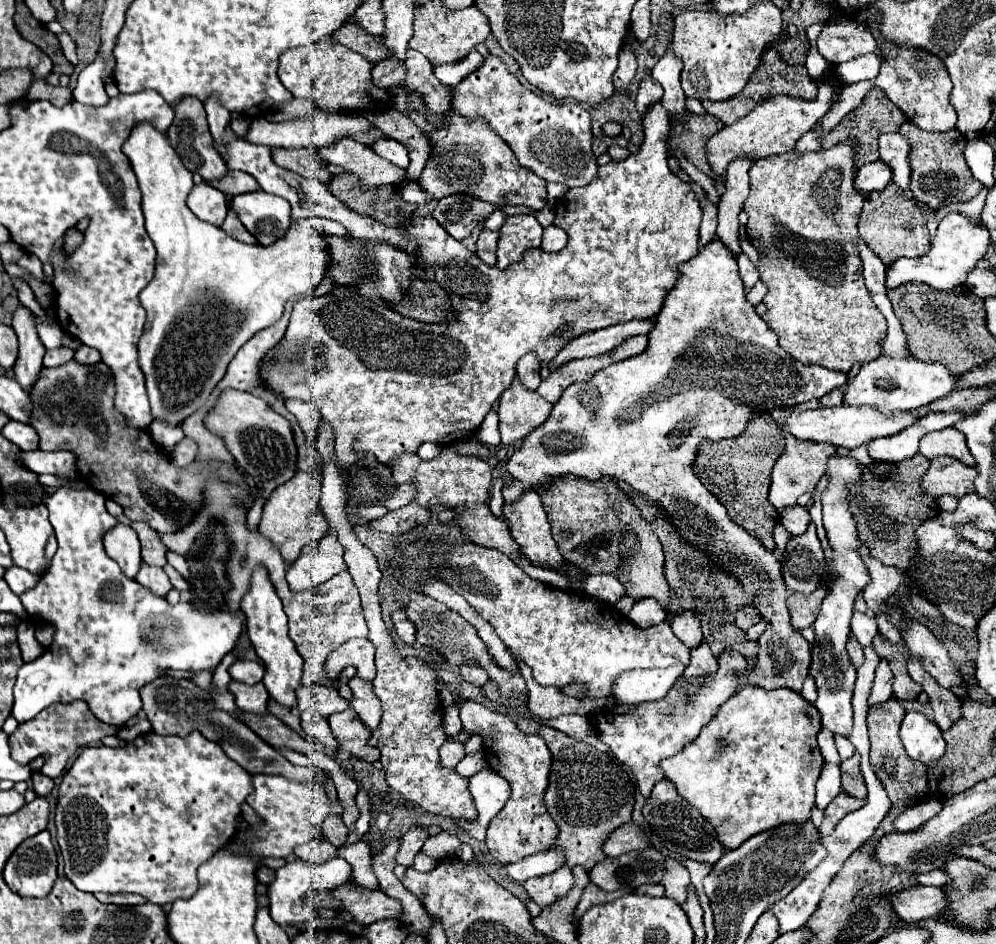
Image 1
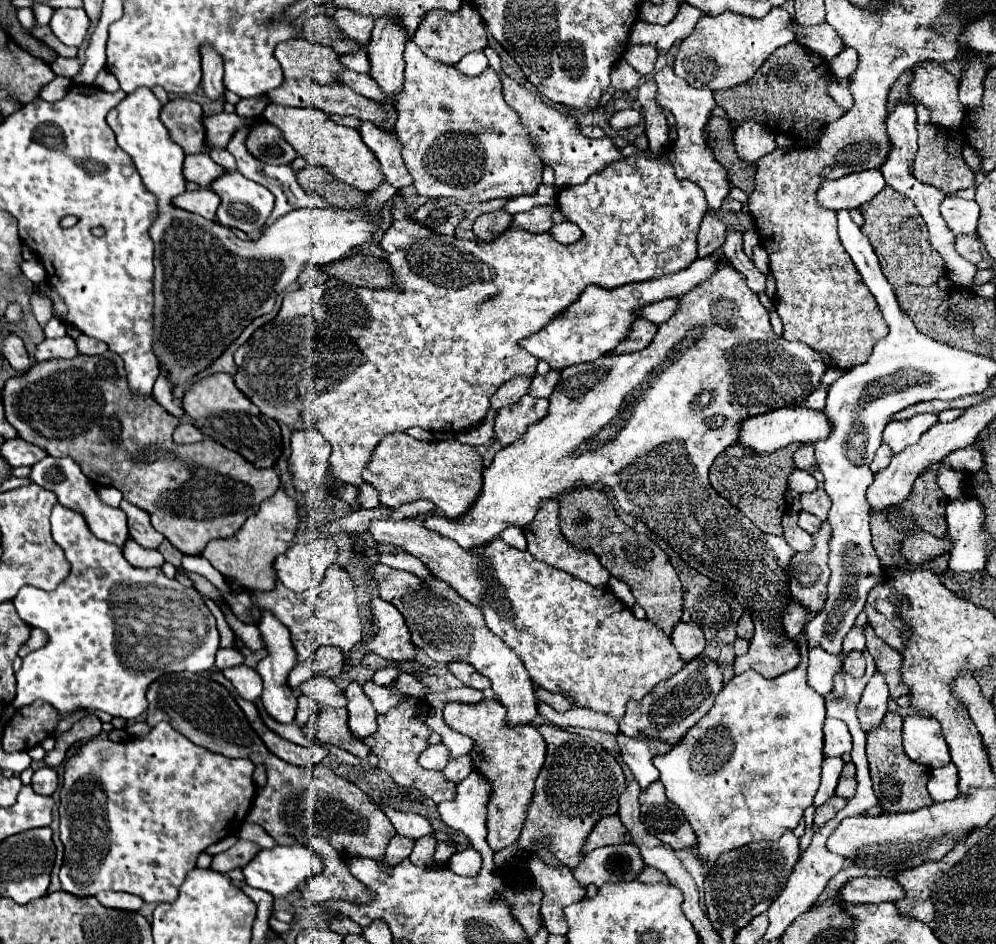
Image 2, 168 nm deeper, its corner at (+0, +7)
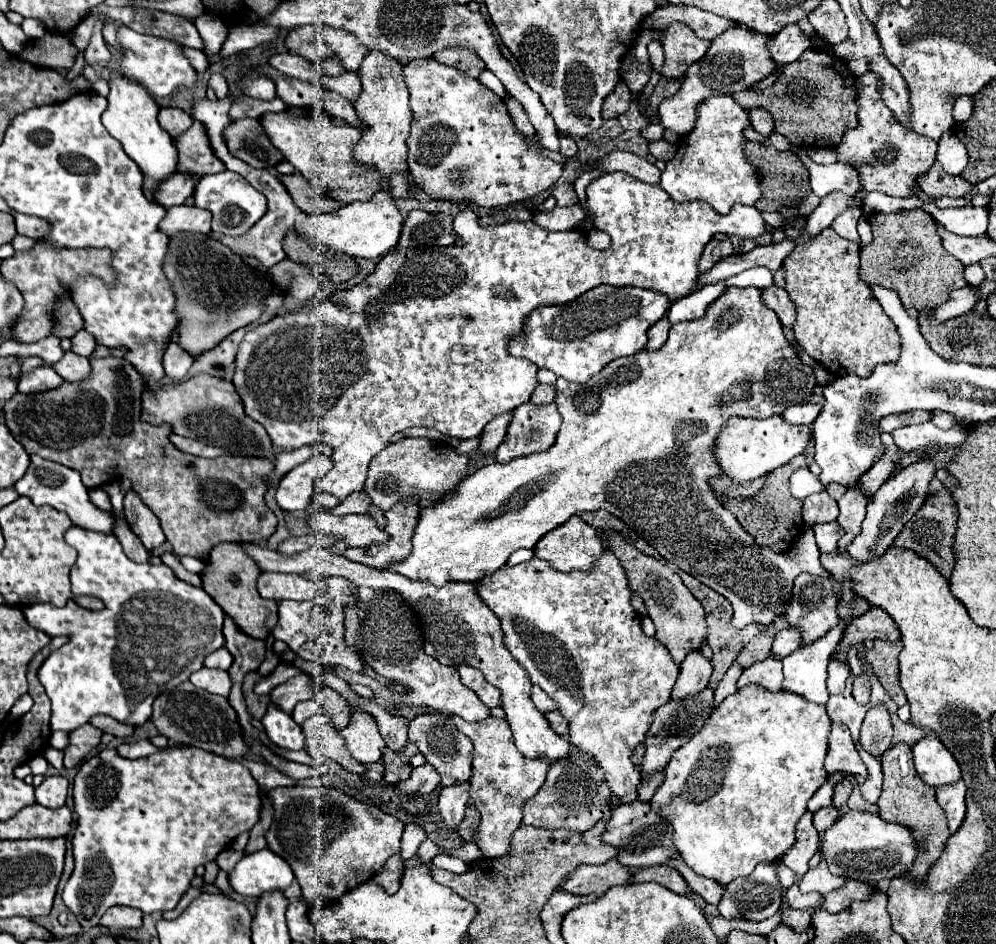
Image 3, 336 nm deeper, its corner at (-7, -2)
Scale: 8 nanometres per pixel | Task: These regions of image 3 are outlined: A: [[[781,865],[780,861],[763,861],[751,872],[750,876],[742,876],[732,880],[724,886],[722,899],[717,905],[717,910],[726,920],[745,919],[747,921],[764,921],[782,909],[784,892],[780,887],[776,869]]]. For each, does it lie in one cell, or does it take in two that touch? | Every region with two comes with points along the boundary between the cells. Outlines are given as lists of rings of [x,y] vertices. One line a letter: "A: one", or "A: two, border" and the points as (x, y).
A: one

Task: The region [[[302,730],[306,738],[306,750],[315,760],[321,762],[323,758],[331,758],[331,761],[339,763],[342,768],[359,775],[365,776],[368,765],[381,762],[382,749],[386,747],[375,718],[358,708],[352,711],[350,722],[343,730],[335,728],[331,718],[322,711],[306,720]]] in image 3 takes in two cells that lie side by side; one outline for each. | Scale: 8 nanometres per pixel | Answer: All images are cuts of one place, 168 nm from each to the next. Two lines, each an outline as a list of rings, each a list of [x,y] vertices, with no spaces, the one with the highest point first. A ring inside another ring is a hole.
[[[354,709],[348,726],[340,731],[352,759],[367,765],[381,762],[386,742],[371,714],[362,709]]]
[[[318,712],[303,723],[302,730],[306,738],[306,750],[315,760],[321,762],[323,758],[331,758],[342,768],[365,776],[368,765],[352,759],[341,731],[335,728],[327,714]]]

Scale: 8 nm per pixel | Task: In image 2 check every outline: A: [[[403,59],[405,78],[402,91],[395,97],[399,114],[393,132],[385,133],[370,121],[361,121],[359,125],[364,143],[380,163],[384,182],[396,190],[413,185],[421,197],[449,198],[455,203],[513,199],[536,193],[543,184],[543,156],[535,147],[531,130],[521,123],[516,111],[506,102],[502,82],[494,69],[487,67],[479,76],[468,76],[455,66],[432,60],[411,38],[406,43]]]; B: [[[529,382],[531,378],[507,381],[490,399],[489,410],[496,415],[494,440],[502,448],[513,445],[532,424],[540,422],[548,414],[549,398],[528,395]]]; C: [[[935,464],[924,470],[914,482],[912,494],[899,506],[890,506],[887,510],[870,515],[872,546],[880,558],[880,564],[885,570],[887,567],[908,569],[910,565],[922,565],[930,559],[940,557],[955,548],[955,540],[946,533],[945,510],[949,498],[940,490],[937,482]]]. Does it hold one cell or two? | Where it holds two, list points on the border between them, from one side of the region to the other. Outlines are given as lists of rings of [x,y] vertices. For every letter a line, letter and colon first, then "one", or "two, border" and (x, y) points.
A: two, border (393, 132), (396, 141), (400, 145), (401, 159), (409, 172), (413, 184)
B: two, border (526, 394), (511, 405), (503, 406), (495, 413)
C: two, border (945, 532), (939, 537), (924, 531), (910, 534), (902, 542), (899, 549), (906, 560)

